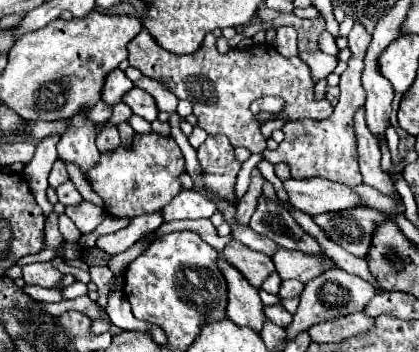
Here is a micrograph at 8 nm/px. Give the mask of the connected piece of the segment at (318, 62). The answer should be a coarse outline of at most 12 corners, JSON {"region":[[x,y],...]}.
{"region":[[322,51],[300,53],[314,81],[328,77],[338,59]]}

